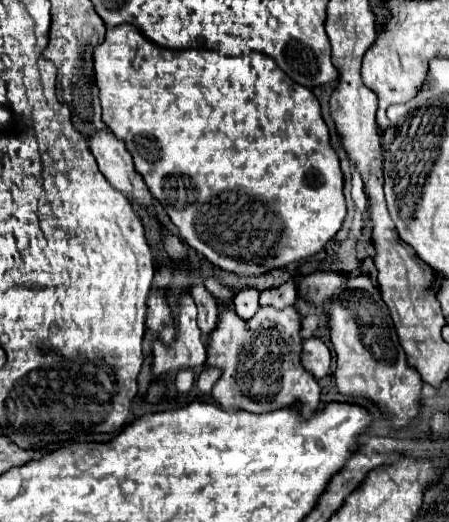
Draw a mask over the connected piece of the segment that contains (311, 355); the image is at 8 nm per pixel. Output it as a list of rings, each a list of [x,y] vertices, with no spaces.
[[[317,337],[305,339],[303,341],[303,351],[301,351],[301,365],[307,373],[311,373],[315,379],[321,379],[329,373],[331,365],[331,353],[325,347],[325,343]]]

